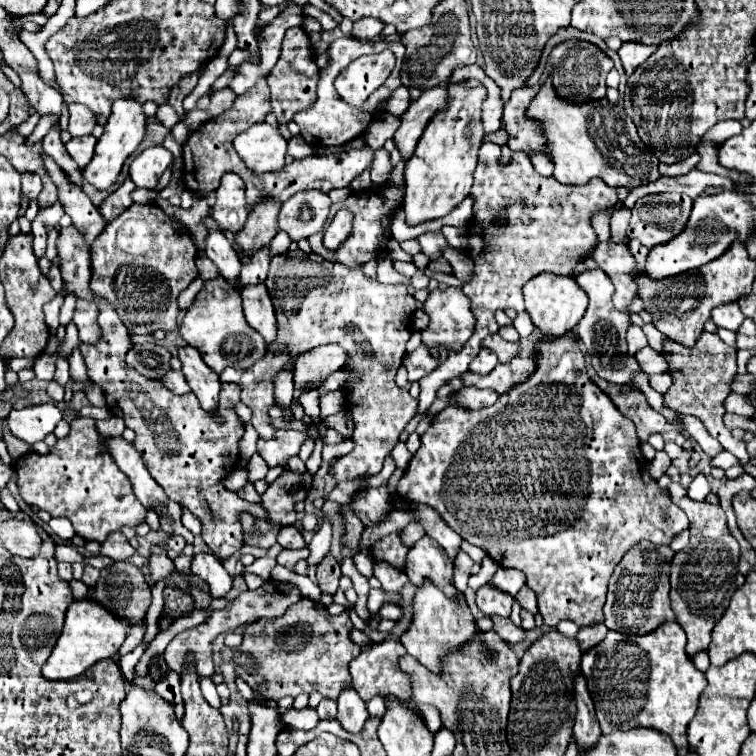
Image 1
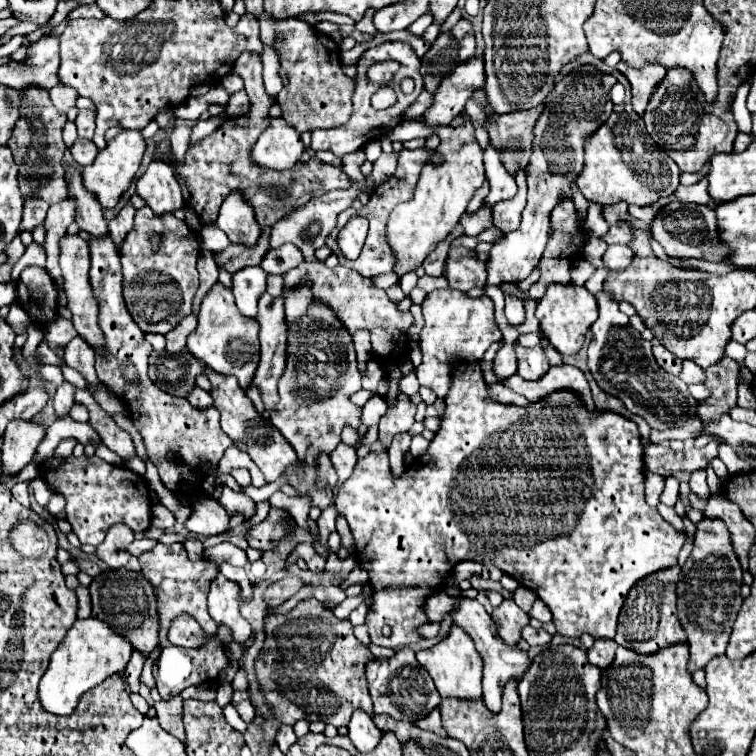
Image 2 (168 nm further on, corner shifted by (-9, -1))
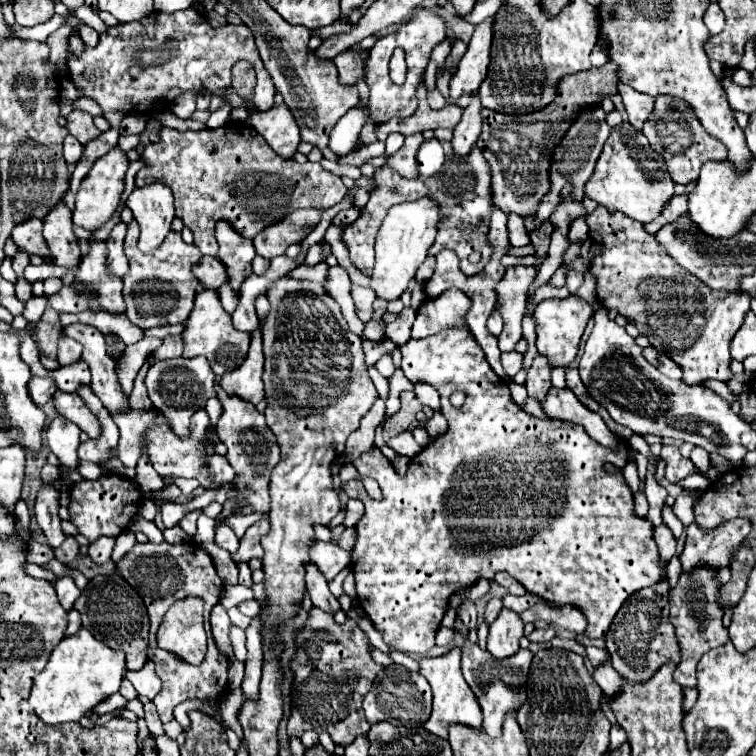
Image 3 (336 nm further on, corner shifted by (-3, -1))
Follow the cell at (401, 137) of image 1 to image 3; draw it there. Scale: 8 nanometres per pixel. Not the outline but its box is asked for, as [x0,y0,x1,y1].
[449,18,491,100]

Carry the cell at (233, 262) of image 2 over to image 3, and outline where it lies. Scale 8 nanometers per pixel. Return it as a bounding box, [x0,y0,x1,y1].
[195,256,229,290]

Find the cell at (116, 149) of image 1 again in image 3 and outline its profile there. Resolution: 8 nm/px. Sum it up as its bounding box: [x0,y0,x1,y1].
[73,146,129,232]

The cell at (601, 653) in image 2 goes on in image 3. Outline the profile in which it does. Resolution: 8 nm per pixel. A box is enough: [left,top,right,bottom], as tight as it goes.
[593,660,621,696]

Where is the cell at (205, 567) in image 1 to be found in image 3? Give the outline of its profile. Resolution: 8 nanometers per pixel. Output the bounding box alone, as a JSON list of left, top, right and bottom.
[211,604,233,656]

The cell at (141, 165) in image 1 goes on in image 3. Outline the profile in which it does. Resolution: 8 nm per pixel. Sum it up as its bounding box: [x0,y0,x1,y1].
[125,182,173,252]

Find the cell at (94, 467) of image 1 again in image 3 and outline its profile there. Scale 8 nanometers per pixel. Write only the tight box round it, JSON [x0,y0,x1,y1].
[69,474,141,542]

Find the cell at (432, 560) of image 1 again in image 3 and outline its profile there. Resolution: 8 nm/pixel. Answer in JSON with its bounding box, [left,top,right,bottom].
[457,626,533,738]

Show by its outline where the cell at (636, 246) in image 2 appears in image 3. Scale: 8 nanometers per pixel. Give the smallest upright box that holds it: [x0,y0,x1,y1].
[587,206,749,386]

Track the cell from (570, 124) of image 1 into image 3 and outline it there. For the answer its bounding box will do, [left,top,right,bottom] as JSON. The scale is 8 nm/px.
[585,122,673,224]

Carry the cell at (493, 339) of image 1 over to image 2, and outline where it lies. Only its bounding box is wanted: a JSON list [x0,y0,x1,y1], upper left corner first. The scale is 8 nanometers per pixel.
[515,344,549,380]

